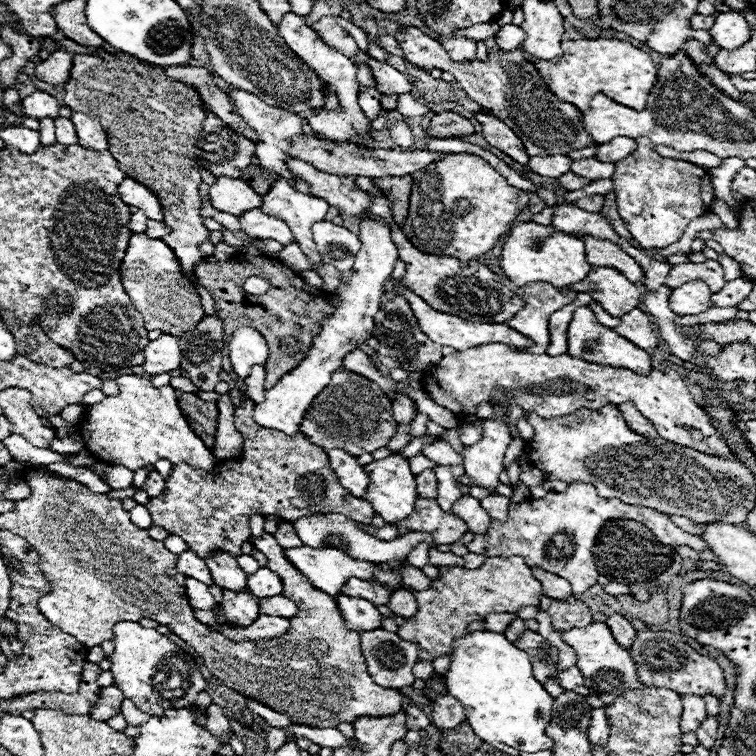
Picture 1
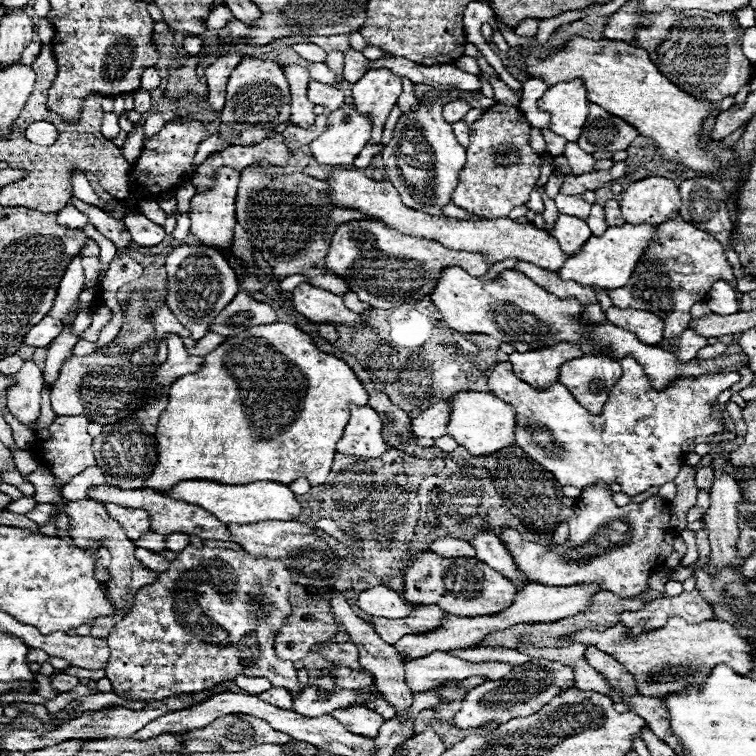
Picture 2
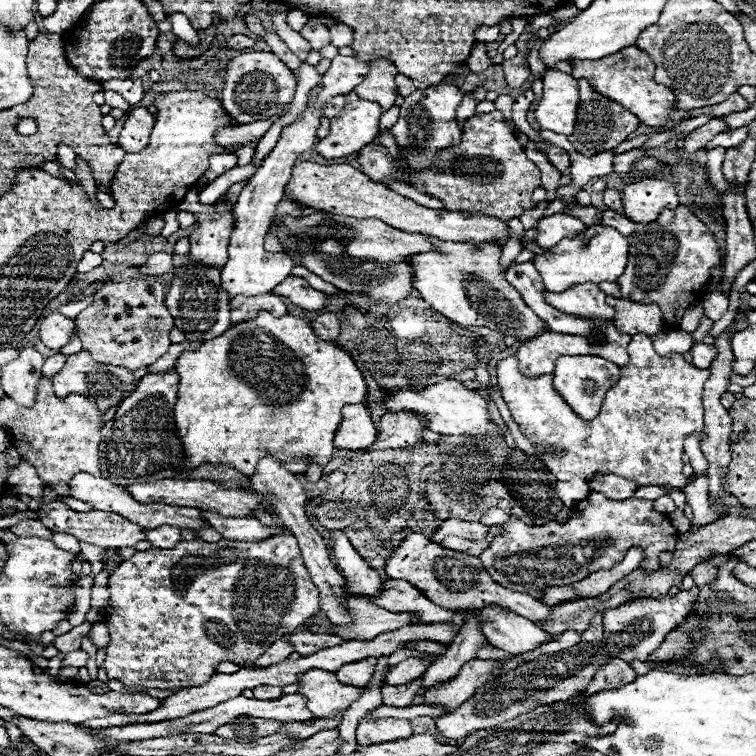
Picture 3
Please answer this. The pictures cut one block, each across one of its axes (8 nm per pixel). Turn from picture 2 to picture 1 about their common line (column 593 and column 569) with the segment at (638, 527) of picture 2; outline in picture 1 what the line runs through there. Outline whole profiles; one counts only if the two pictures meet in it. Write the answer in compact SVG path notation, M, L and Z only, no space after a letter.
M572 482L566 492L548 492L548 496L542 500L510 504L508 520L494 520L490 524L490 532L486 536L474 536L474 540L468 542L466 548L468 552L480 554L484 558L520 556L530 568L546 568L546 572L570 580L572 592L582 594L584 590L596 584L598 572L592 560L592 546L596 544L596 536L602 524L612 518L638 520L646 528L650 528L662 544L668 544L672 548L690 546L696 552L704 552L708 548L702 538L684 532L666 514L646 506L632 506L618 498L602 498L596 494L596 488L592 484L584 482Z

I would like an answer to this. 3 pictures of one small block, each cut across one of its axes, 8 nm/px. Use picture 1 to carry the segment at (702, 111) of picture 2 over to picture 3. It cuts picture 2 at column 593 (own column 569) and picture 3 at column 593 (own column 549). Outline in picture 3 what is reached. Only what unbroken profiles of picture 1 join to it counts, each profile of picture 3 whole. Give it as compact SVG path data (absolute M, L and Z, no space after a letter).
M636 46L624 48L622 52L610 54L602 60L574 60L572 66L574 78L588 78L596 92L622 104L648 126L664 126L666 118L674 112L674 94L670 94L666 86L654 82L654 62Z

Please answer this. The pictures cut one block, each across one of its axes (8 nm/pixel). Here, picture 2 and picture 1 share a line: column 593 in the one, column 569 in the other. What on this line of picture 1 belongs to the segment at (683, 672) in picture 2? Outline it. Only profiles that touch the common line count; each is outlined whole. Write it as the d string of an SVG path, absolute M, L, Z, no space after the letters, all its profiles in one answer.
M592 622L584 628L572 628L572 630L564 630L560 632L562 640L574 648L576 656L578 656L578 668L584 676L584 684L590 690L590 694L598 696L604 704L612 704L616 696L620 696L624 690L628 688L644 688L644 684L638 680L636 674L636 666L628 654L626 648L622 648L610 628L604 622Z

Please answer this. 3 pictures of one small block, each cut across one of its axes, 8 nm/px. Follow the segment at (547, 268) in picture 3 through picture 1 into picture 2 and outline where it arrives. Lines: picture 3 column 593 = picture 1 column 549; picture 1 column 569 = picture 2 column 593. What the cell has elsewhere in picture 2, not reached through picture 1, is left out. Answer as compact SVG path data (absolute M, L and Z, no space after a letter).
M650 224L610 226L602 236L590 236L578 254L568 256L562 268L558 270L558 276L562 280L576 280L584 286L598 286L606 290L622 288L628 282L632 270L636 268L642 250L646 248L646 244L650 244L652 238L654 238L654 226Z

